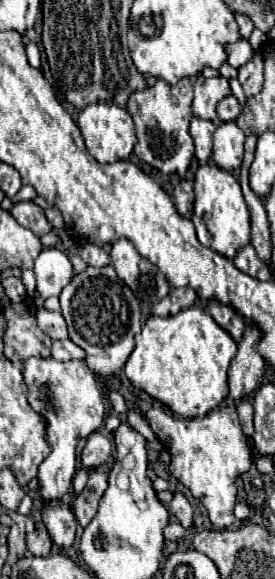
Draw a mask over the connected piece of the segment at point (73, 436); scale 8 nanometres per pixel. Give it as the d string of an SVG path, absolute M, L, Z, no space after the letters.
M31 357L23 361L23 379L27 385L29 405L35 413L39 413L47 427L45 439L51 447L51 453L39 465L39 483L41 497L61 499L71 487L73 475L77 471L77 443L81 437L89 437L95 429L101 427L105 417L103 393L97 385L97 375L85 365L85 361L55 361L53 357Z

